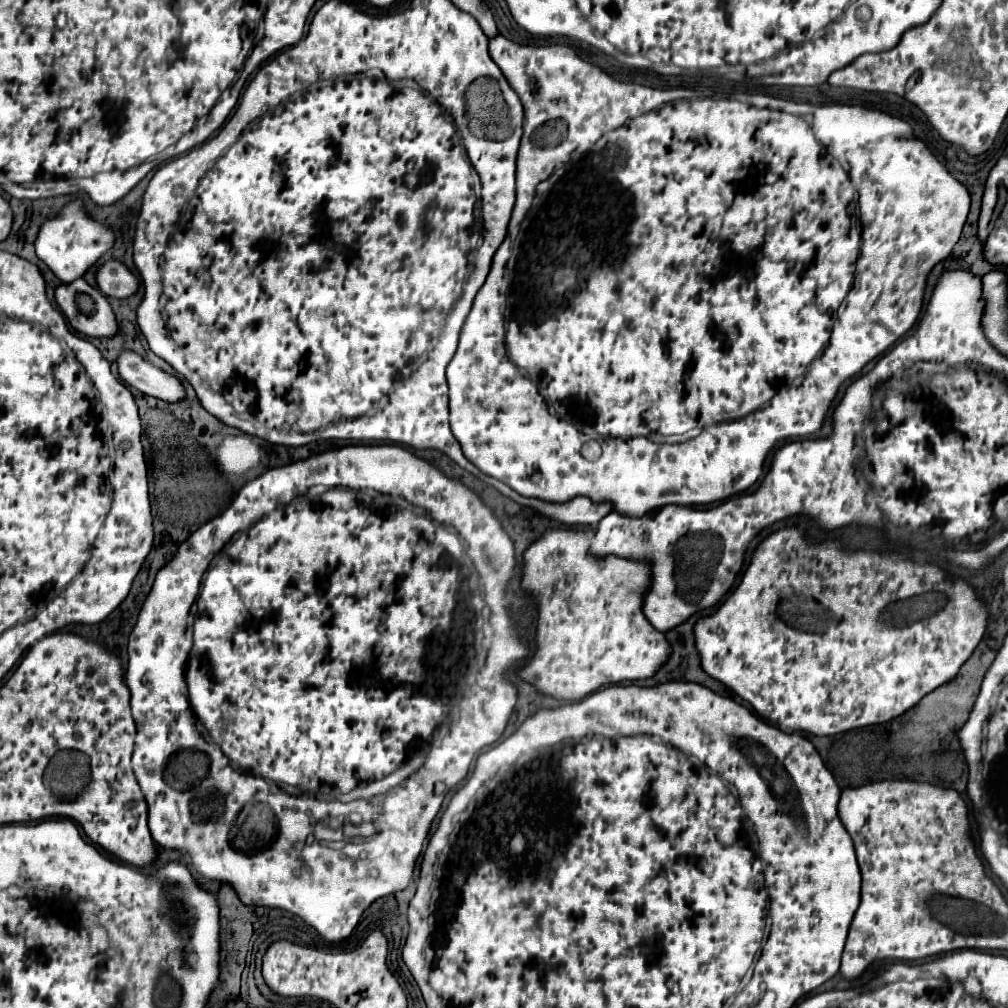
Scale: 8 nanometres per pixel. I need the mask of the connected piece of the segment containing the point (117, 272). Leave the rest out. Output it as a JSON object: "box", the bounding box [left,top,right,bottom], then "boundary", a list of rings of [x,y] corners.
{"box":[96,261,138,299],"boundary":[[[108,261],[102,265],[96,273],[96,281],[106,297],[126,299],[138,291],[138,279],[118,261]]]}

